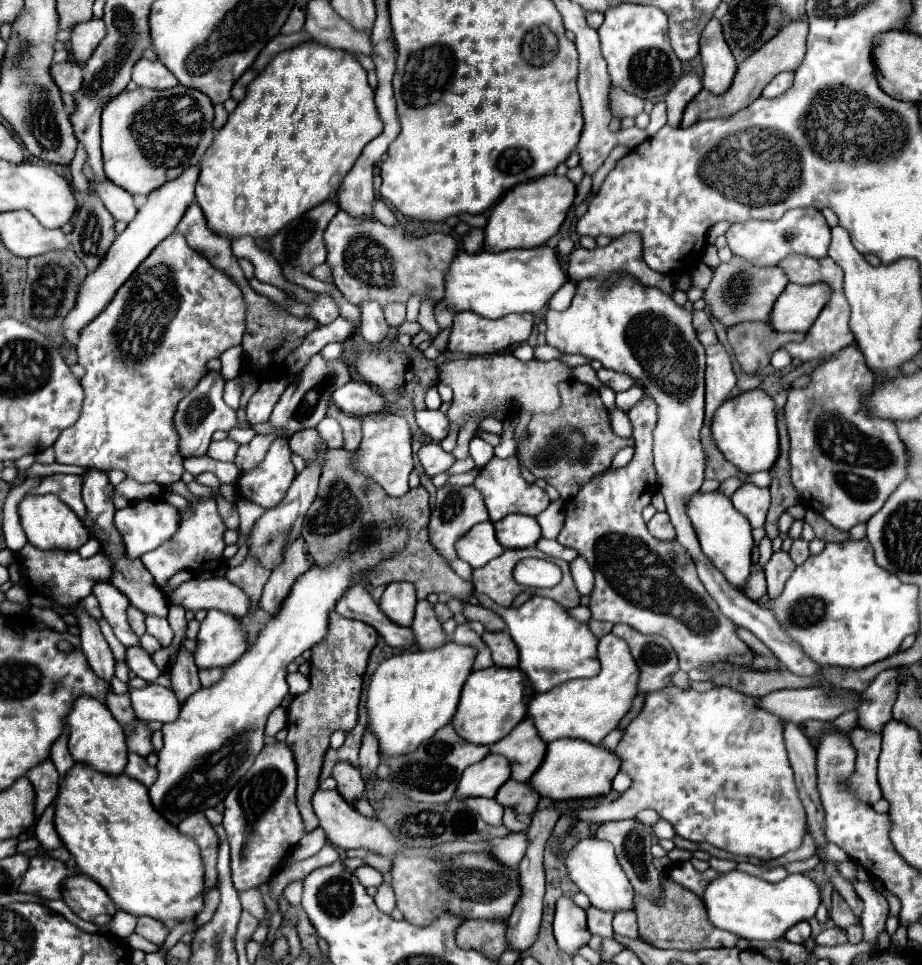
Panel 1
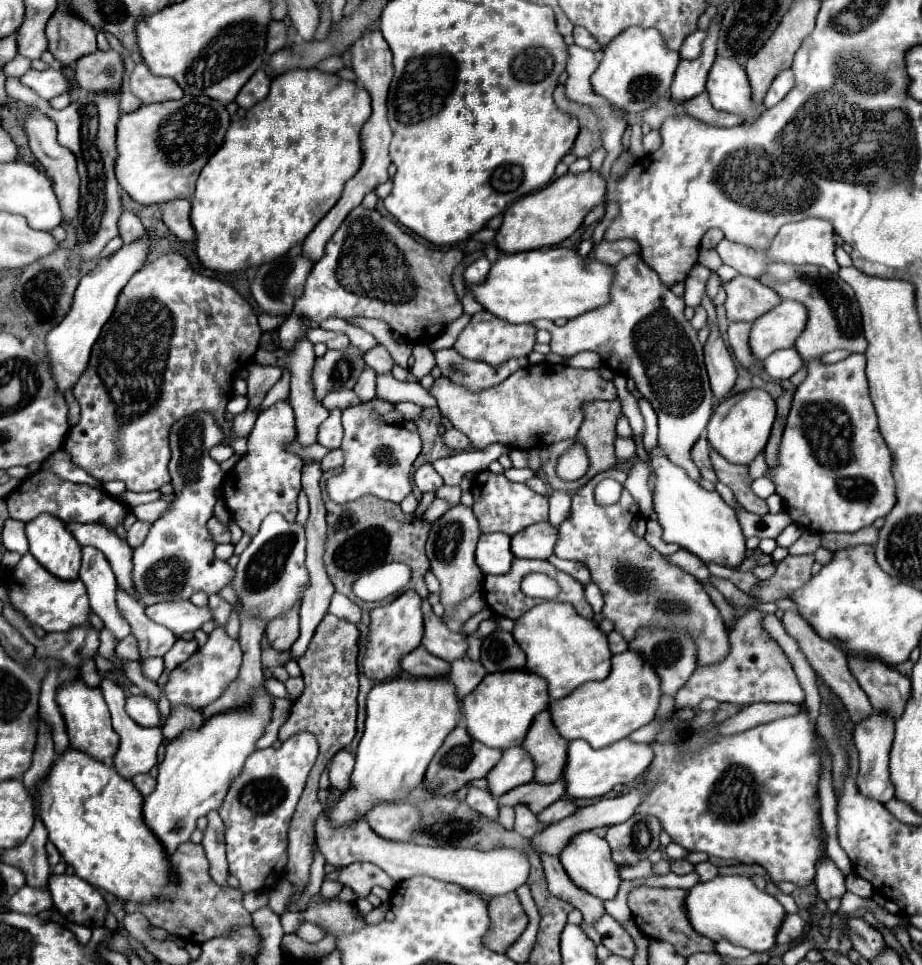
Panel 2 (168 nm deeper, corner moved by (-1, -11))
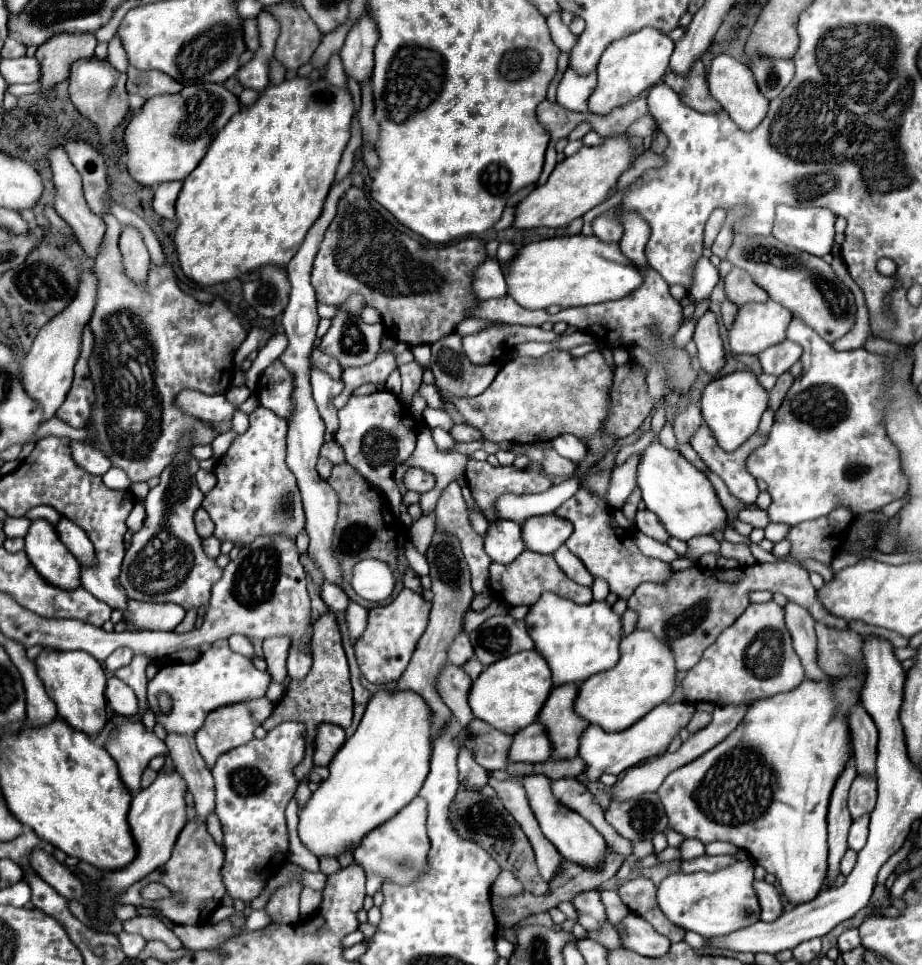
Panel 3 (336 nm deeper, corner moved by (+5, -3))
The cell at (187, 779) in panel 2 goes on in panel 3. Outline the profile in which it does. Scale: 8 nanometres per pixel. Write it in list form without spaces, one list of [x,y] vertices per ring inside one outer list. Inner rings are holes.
[[[176,771],[170,773],[158,773],[158,779],[148,787],[138,791],[132,797],[130,811],[128,811],[128,825],[136,843],[136,857],[132,863],[128,863],[122,869],[114,871],[104,871],[102,877],[98,879],[100,887],[100,911],[98,917],[106,923],[112,923],[116,919],[114,909],[120,903],[120,895],[134,883],[142,881],[146,875],[152,871],[160,869],[172,853],[172,847],[178,839],[178,833],[186,825],[186,801],[184,801],[186,785],[182,783],[182,777]]]

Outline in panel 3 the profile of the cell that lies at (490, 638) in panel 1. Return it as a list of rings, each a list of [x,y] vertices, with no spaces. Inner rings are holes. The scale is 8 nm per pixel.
[[[496,615],[496,617],[490,617],[486,623],[482,623],[476,631],[470,633],[470,641],[474,645],[474,651],[476,651],[476,657],[478,661],[488,667],[508,655],[514,655],[514,653],[520,653],[520,651],[528,651],[528,649],[534,649],[534,641],[530,639],[528,631],[526,631],[526,623],[524,621],[516,621],[514,617],[510,615]]]

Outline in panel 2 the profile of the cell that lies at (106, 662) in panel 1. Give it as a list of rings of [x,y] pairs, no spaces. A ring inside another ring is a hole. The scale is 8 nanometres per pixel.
[[[102,677],[100,681],[100,689],[104,693],[104,699],[108,703],[108,709],[112,713],[112,725],[114,725],[114,731],[120,735],[120,747],[118,747],[118,753],[114,757],[114,769],[124,777],[124,779],[132,779],[132,775],[138,775],[138,773],[148,773],[156,763],[158,763],[158,747],[162,743],[162,731],[158,727],[154,729],[144,729],[140,727],[138,723],[134,723],[126,709],[124,709],[124,703],[126,703],[126,695],[124,695],[124,689],[114,683],[112,679],[108,677]]]

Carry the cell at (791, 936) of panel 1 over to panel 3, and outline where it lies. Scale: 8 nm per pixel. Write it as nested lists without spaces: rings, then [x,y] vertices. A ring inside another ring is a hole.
[[[754,881],[754,891],[760,901],[760,919],[762,921],[774,921],[782,913],[782,901],[780,893],[774,885],[766,881]]]

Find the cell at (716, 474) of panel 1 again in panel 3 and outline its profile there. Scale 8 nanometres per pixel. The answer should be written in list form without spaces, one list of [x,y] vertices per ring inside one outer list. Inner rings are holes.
[[[688,403],[674,419],[674,433],[678,443],[688,443],[688,439],[692,437],[692,433],[700,427],[702,423],[702,415],[700,415],[700,407],[696,403]]]

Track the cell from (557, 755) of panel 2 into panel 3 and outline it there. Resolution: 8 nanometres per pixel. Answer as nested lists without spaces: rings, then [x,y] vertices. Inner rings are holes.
[[[580,681],[554,687],[548,701],[544,703],[540,711],[538,721],[544,723],[552,739],[554,759],[556,757],[564,757],[564,759],[576,757],[580,737],[584,729],[588,727],[588,721],[574,713],[574,701],[578,697],[578,689],[580,689]]]

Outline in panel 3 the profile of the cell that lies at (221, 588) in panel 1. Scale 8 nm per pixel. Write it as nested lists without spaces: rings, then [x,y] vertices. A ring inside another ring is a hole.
[[[128,601],[126,611],[122,611],[124,621],[132,623],[138,629],[150,631],[174,631],[174,627],[184,619],[186,611],[176,603],[142,603],[142,601]]]

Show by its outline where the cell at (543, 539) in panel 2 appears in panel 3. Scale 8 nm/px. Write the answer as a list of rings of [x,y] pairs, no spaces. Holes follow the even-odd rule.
[[[554,513],[526,519],[526,523],[522,525],[522,537],[526,547],[538,553],[554,553],[560,545],[566,543],[572,531],[572,523]]]

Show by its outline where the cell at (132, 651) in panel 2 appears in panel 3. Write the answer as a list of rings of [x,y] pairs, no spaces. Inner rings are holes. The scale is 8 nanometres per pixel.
[[[118,649],[118,651],[114,651],[114,653],[104,661],[104,667],[106,667],[110,673],[114,673],[114,671],[118,671],[120,667],[128,665],[128,663],[132,661],[132,657],[134,657],[134,653],[132,653],[130,649]]]

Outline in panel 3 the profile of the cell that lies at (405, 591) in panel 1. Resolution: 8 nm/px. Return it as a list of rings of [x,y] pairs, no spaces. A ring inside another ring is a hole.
[[[402,589],[400,595],[388,605],[378,605],[370,609],[366,635],[362,635],[362,639],[354,645],[360,671],[370,683],[390,683],[400,679],[400,675],[410,663],[418,639],[426,631],[430,607],[432,603],[426,601],[420,593]]]

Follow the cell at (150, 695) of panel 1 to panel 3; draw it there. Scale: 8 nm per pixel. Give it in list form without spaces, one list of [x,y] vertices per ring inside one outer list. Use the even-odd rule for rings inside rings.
[[[110,677],[106,685],[106,699],[114,713],[118,715],[134,715],[138,711],[138,699],[134,691],[122,683],[118,677]]]

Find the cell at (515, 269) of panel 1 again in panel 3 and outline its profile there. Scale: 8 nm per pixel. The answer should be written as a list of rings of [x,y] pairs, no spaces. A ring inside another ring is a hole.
[[[596,235],[554,237],[524,245],[506,273],[508,295],[526,309],[546,309],[550,305],[580,307],[592,301],[622,299],[644,281],[642,271],[622,255],[618,243],[604,243]]]

